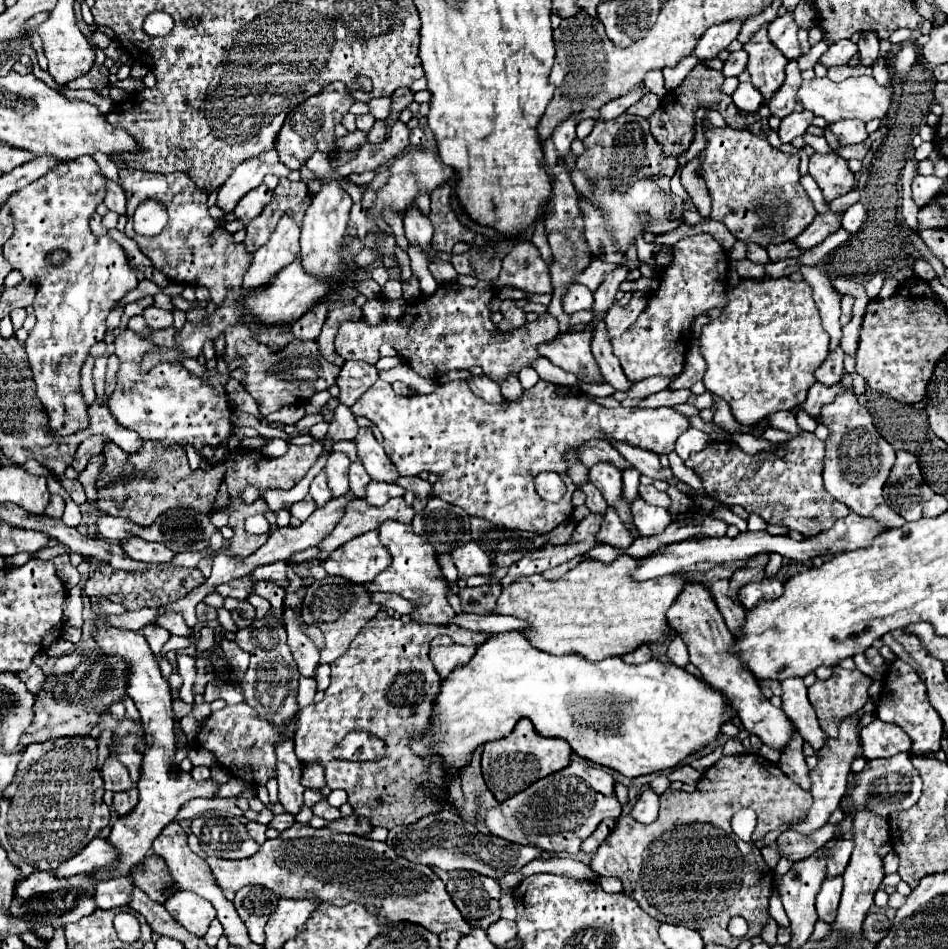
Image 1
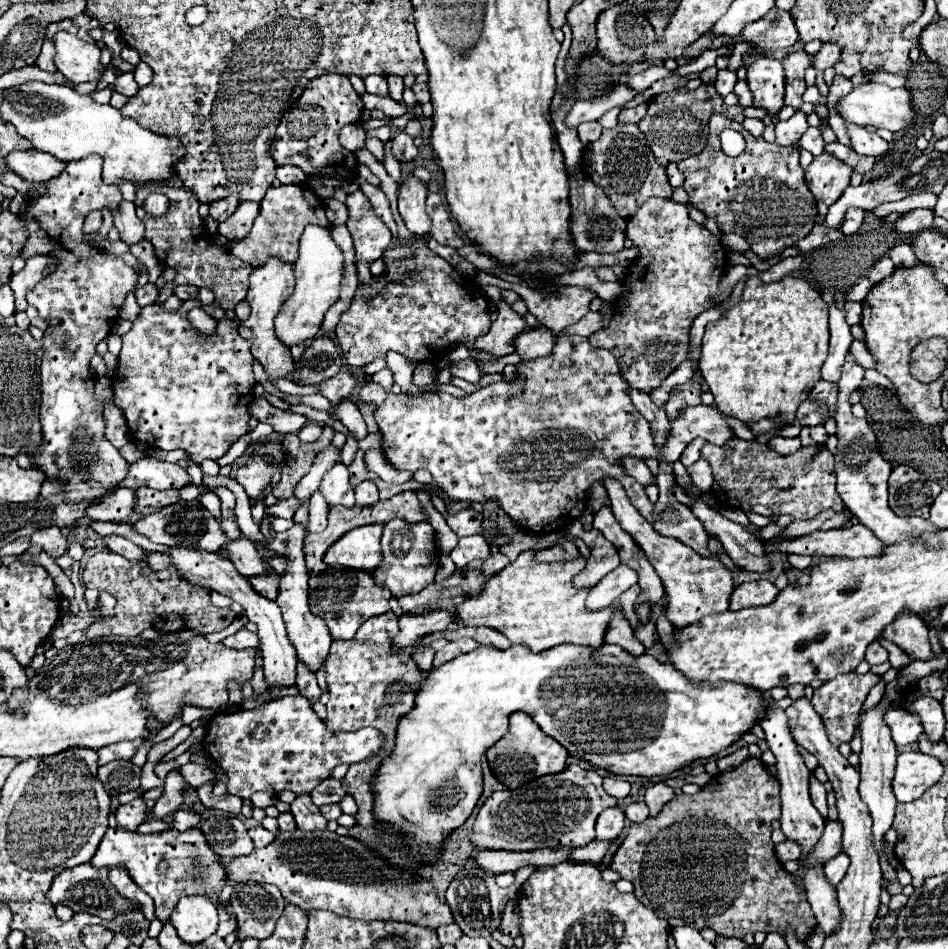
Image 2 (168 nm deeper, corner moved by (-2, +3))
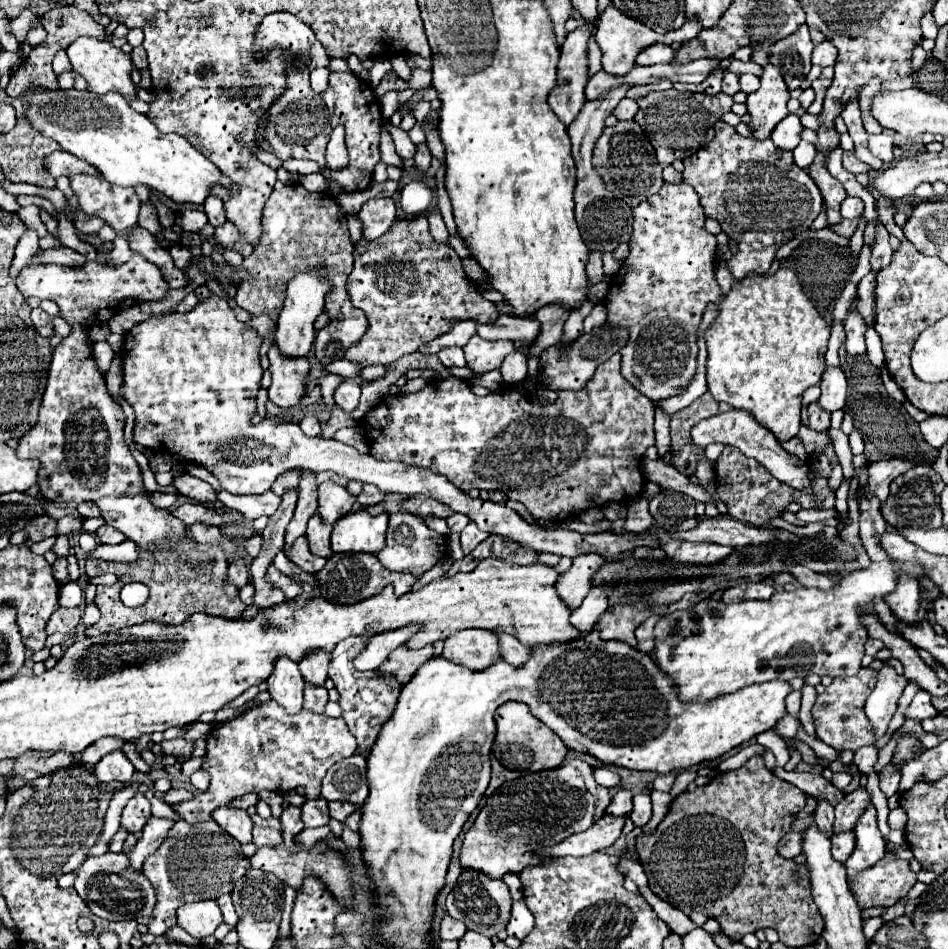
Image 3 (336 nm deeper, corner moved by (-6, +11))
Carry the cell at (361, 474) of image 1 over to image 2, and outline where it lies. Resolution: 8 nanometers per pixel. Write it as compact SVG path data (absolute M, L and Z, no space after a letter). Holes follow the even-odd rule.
M365 480L355 488L355 498L357 498L357 506L373 506L379 500L379 490L375 486L375 482Z

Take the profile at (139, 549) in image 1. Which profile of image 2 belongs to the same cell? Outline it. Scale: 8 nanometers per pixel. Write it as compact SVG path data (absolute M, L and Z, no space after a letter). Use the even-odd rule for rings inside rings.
M105 536L103 542L109 552L115 552L127 560L145 560L145 550L123 536Z

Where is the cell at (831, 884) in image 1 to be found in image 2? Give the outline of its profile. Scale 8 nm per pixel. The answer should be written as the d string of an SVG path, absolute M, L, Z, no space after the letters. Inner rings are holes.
M839 852L837 856L833 856L829 862L825 862L825 874L827 874L827 880L837 886L841 882L841 878L845 876L849 868L849 856L845 852Z

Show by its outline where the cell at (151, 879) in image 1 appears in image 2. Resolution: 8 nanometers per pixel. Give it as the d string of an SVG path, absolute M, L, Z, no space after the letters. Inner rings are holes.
M109 828L91 864L95 864L95 868L115 868L117 864L125 866L133 882L137 882L137 886L153 898L157 920L163 924L169 920L181 896L207 896L209 892L221 892L227 882L221 856L211 850L199 828L185 832L171 828L159 834L137 834L121 828Z

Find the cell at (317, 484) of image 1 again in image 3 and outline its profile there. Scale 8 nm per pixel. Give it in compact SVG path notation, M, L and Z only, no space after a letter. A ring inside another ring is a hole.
M317 512L311 516L309 526L307 526L307 538L309 538L309 546L311 552L315 552L317 556L331 556L331 546L329 546L329 536L331 536L333 524L327 524Z

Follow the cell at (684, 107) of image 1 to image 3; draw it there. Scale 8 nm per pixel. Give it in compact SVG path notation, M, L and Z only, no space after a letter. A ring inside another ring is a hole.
M671 88L665 92L649 92L647 96L639 98L637 104L639 104L639 112L635 116L635 122L643 128L643 132L651 140L659 164L667 168L675 158L685 160L713 138L713 126L721 120L725 112L731 110L733 98L723 92L715 96L707 96L707 94L679 92Z

